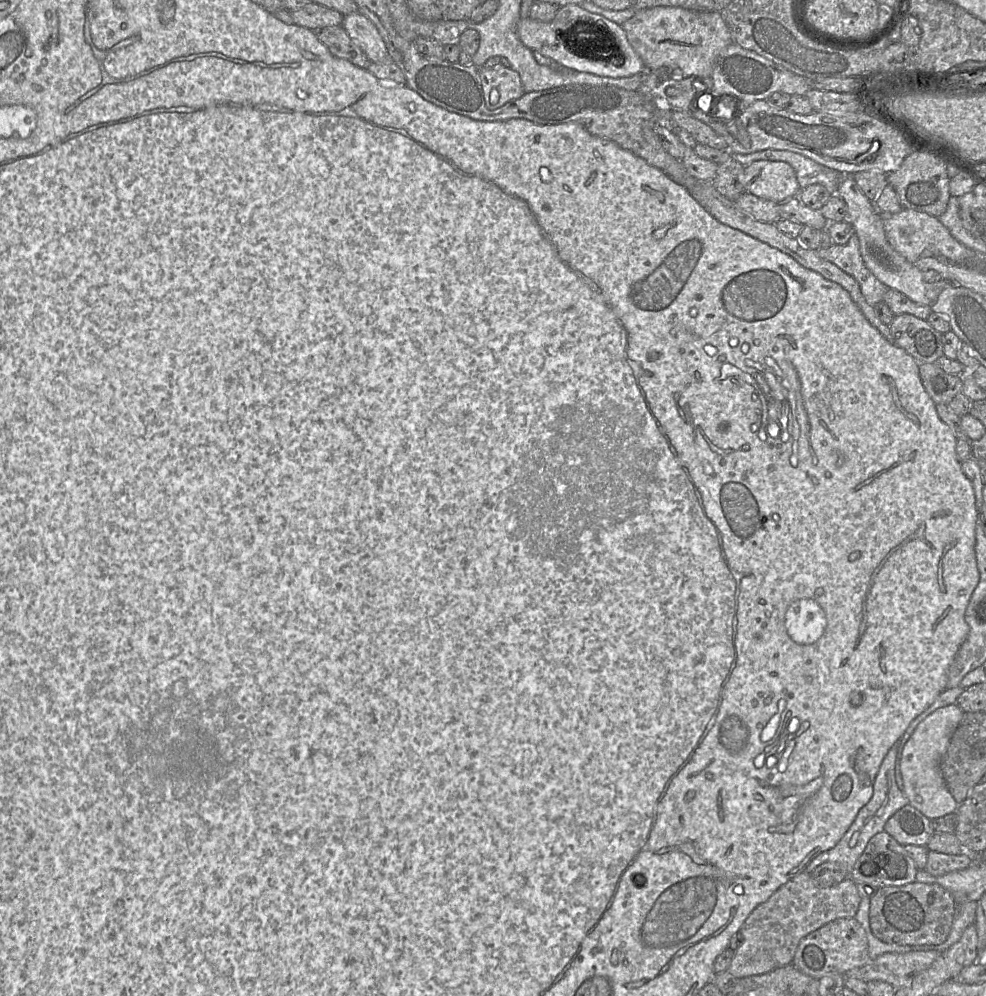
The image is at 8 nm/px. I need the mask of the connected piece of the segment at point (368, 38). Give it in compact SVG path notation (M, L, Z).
M345 15L341 23L350 38L363 50L368 60L381 63L389 60L388 50L375 25L364 15Z

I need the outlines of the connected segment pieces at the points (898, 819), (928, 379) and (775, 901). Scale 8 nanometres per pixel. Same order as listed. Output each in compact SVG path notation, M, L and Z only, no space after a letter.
M905 805L885 823L884 832L902 846L927 846L935 834L931 820L911 805Z
M936 363L919 364L919 374L922 384L935 404L948 405L959 393L962 393L964 375L946 373Z
M810 873L798 874L756 907L744 921L740 928L743 942L735 950L727 971L742 979L792 964L798 945L805 936L835 919L855 917L861 899L857 884L850 877L835 886L820 887L814 883Z

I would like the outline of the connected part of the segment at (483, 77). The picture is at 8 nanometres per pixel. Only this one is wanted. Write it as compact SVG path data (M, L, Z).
M511 67L480 68L478 73L489 110L496 110L525 94L520 75Z

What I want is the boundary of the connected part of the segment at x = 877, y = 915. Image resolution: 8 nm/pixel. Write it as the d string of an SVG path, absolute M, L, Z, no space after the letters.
M916 881L903 886L887 886L878 889L870 898L870 927L874 936L887 944L939 945L951 931L955 909L951 893L938 884Z

